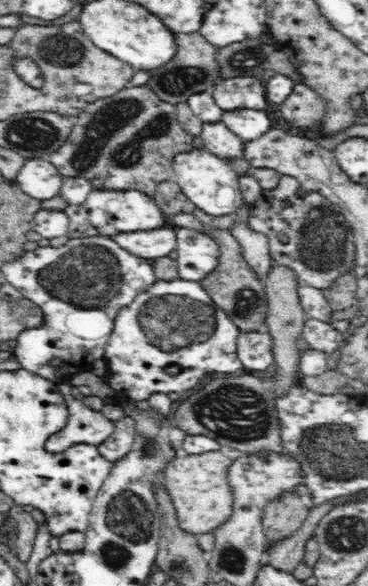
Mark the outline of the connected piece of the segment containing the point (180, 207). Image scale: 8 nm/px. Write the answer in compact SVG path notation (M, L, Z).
M171 180L158 183L152 199L164 216L174 217L178 213L193 214L197 208L195 204L189 201L179 184Z

